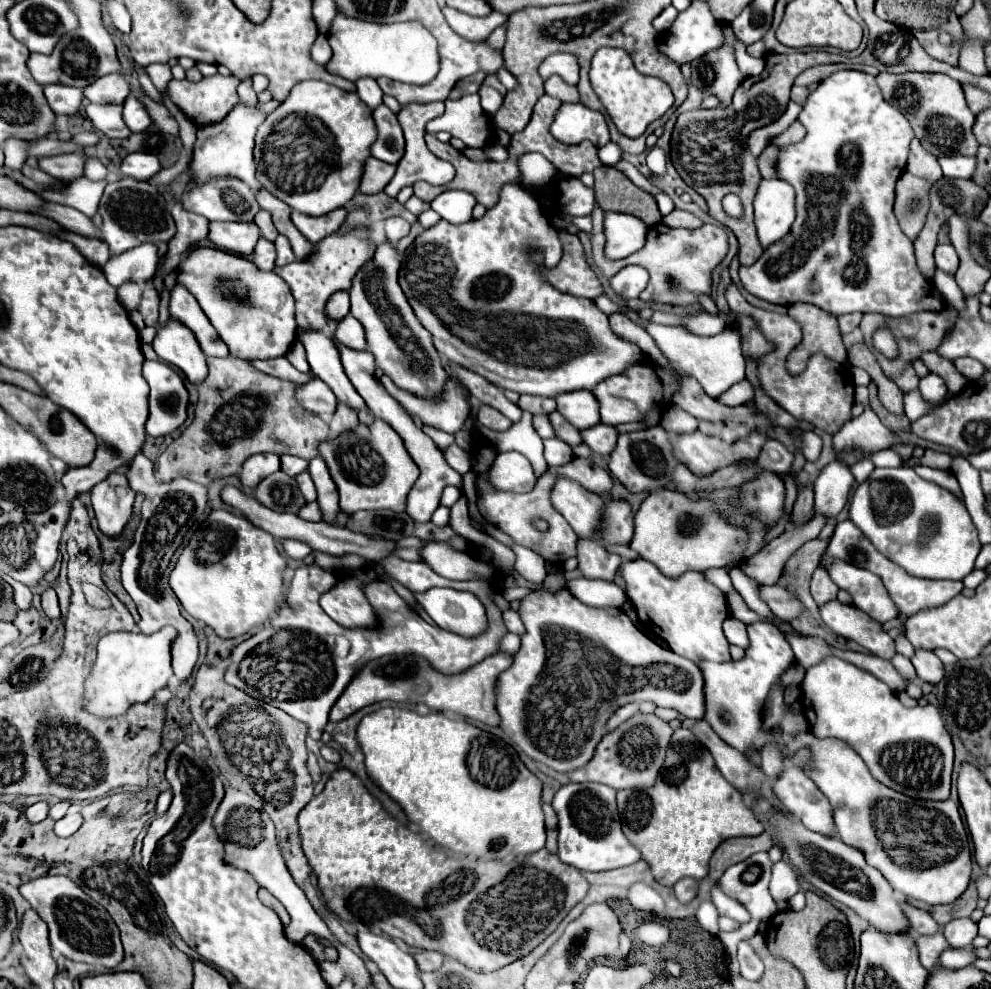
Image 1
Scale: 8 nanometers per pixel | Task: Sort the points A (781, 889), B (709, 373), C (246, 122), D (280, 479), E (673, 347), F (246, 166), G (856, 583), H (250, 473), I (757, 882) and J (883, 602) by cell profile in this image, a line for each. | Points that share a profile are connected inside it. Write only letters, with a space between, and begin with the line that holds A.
A
B E
C F
D
G J
H
I

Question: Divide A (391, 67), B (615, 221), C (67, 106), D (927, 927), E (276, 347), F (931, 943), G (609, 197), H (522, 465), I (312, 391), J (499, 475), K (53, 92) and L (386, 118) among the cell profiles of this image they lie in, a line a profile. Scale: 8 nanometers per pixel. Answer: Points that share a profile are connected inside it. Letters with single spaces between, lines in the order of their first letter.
A
B
C K
D
E
F
G
H J
I
L

